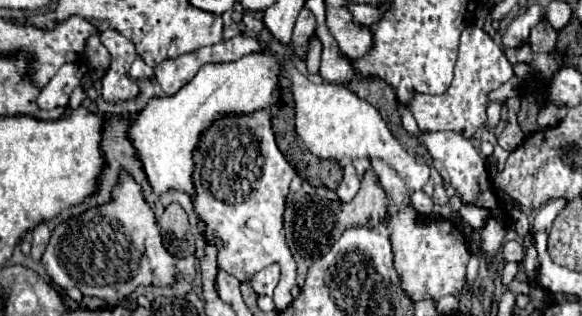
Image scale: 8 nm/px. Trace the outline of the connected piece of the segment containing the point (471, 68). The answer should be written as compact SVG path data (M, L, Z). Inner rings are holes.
M477 26L465 28L461 34L459 44L459 58L455 66L455 78L445 94L429 96L429 94L415 94L411 100L411 112L421 130L437 132L437 130L453 130L467 134L471 138L479 126L485 124L485 108L487 108L487 94L497 90L501 84L513 78L513 66L507 62L503 50Z

